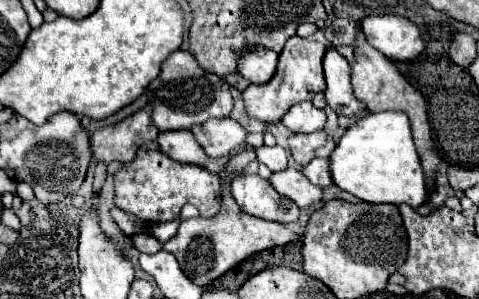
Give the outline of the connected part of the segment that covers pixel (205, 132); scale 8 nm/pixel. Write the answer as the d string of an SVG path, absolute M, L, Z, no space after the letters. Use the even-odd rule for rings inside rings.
M230 117L222 121L210 119L206 121L206 125L198 125L190 133L198 141L198 145L202 145L202 149L212 157L230 155L232 151L246 145L246 129Z

